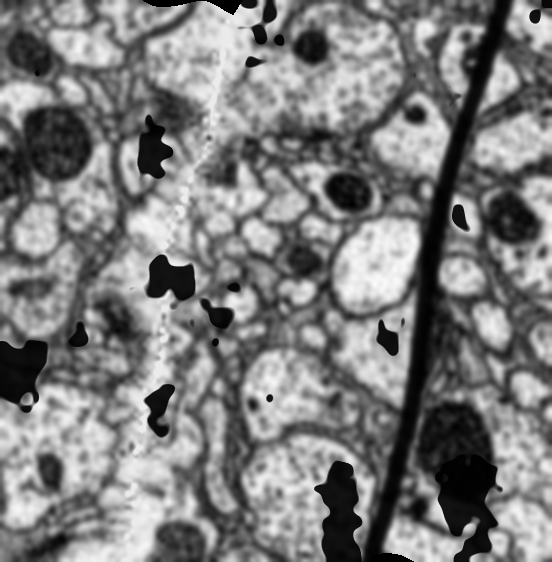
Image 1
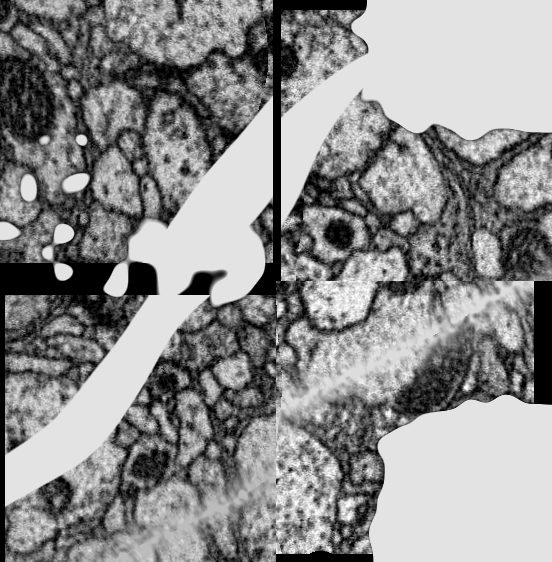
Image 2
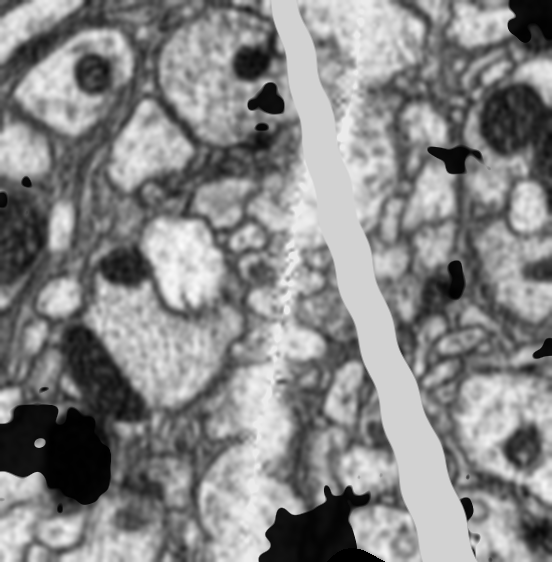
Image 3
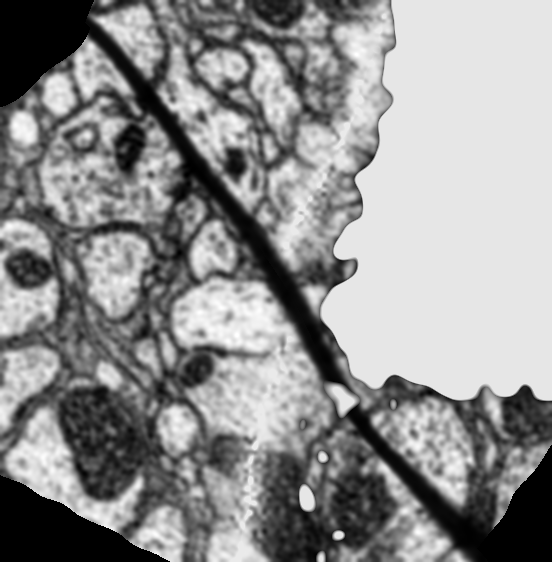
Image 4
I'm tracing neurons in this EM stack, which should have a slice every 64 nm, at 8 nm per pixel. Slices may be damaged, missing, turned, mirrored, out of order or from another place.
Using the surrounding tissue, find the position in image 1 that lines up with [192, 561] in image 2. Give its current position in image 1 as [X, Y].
[186, 508]

